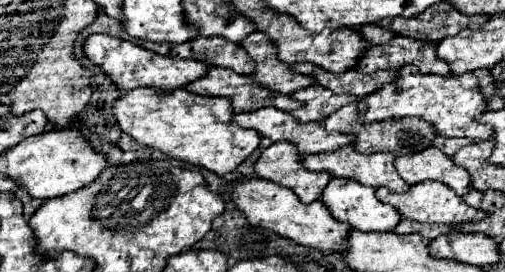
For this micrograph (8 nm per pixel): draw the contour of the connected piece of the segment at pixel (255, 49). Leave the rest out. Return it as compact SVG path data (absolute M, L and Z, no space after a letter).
M251 33L247 35L241 43L239 43L247 55L253 59L255 63L255 71L253 71L253 79L265 87L265 89L271 89L275 93L281 93L281 95L289 95L297 89L303 89L303 87L309 87L313 81L311 77L307 75L299 75L299 73L293 73L289 69L289 65L281 63L277 59L277 53L275 53L275 47L271 45L269 37L265 33Z

